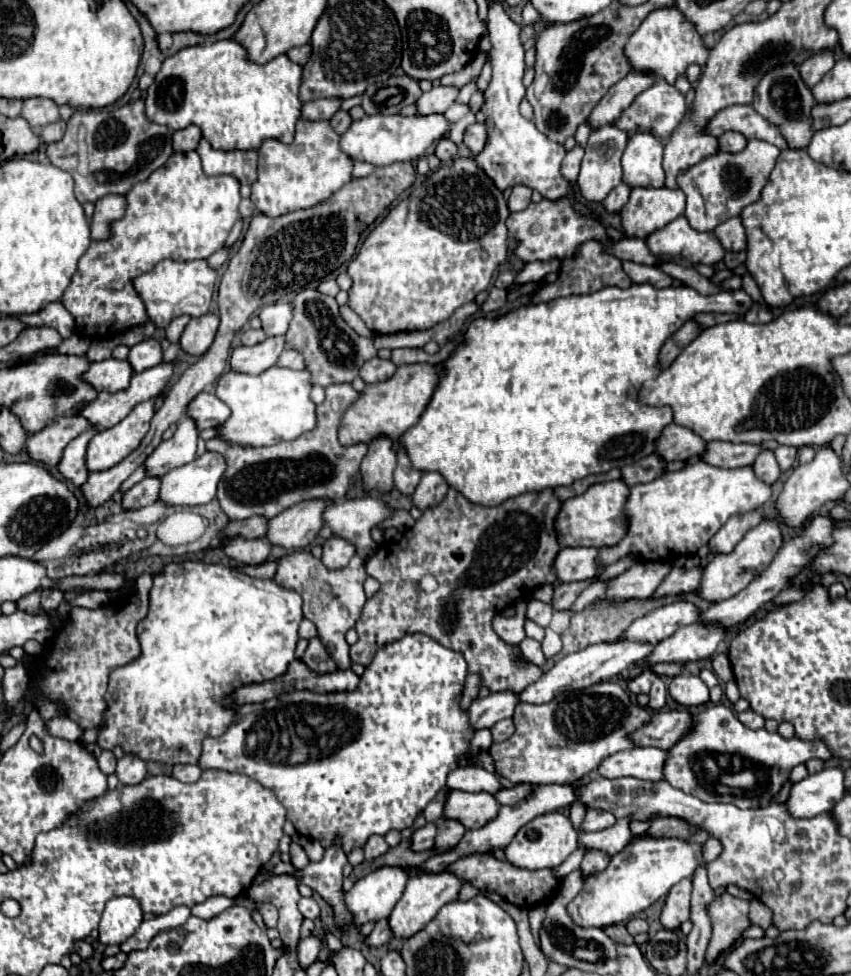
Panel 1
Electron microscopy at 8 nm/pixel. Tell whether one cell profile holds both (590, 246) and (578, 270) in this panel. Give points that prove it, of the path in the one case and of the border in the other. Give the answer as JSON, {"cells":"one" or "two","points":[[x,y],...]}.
{"cells":"one","points":[[587,259]]}

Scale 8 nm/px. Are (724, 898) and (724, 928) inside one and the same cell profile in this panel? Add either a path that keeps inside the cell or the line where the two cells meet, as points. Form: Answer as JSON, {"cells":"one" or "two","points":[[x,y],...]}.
{"cells":"one","points":[[731,913]]}

